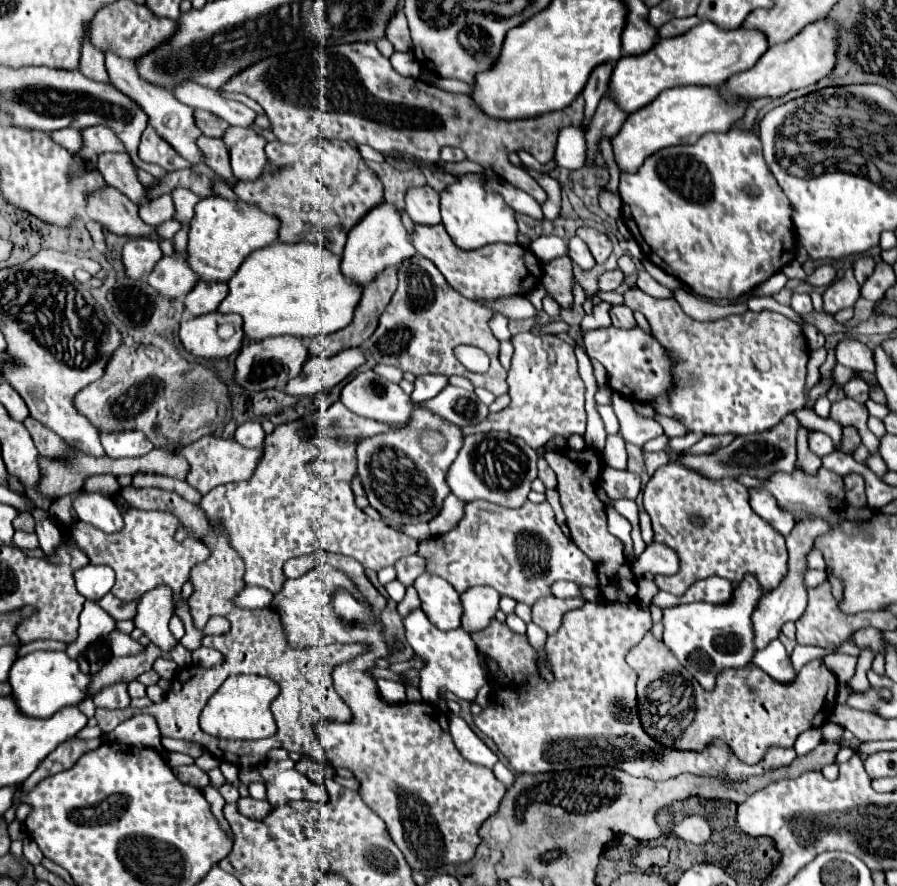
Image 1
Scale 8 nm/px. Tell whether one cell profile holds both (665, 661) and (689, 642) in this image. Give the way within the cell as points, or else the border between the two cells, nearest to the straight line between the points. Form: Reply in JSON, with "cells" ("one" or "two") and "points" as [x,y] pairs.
{"cells":"two","points":[[663,640],[665,645],[668,645],[669,651],[672,651],[674,656],[681,662],[681,665],[688,669]]}

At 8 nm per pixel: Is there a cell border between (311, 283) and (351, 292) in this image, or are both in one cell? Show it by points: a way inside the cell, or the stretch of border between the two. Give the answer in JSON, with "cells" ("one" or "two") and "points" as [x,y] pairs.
{"cells":"one","points":[[329,287]]}

